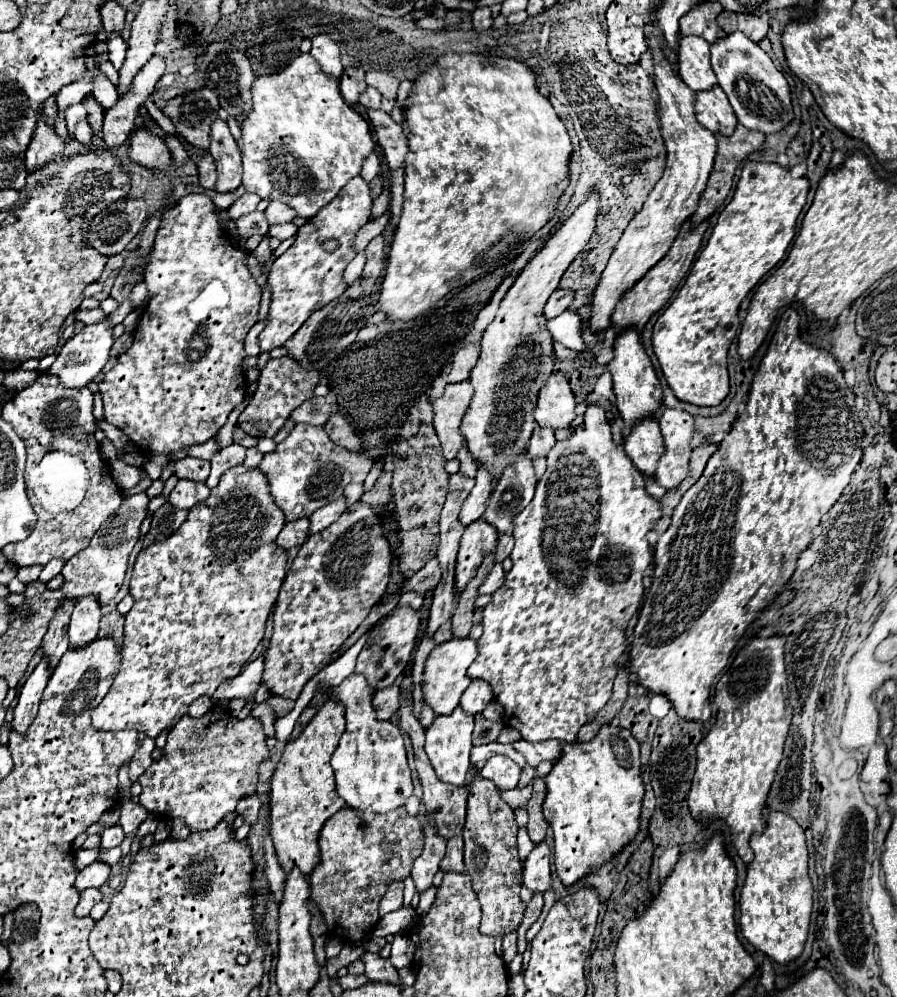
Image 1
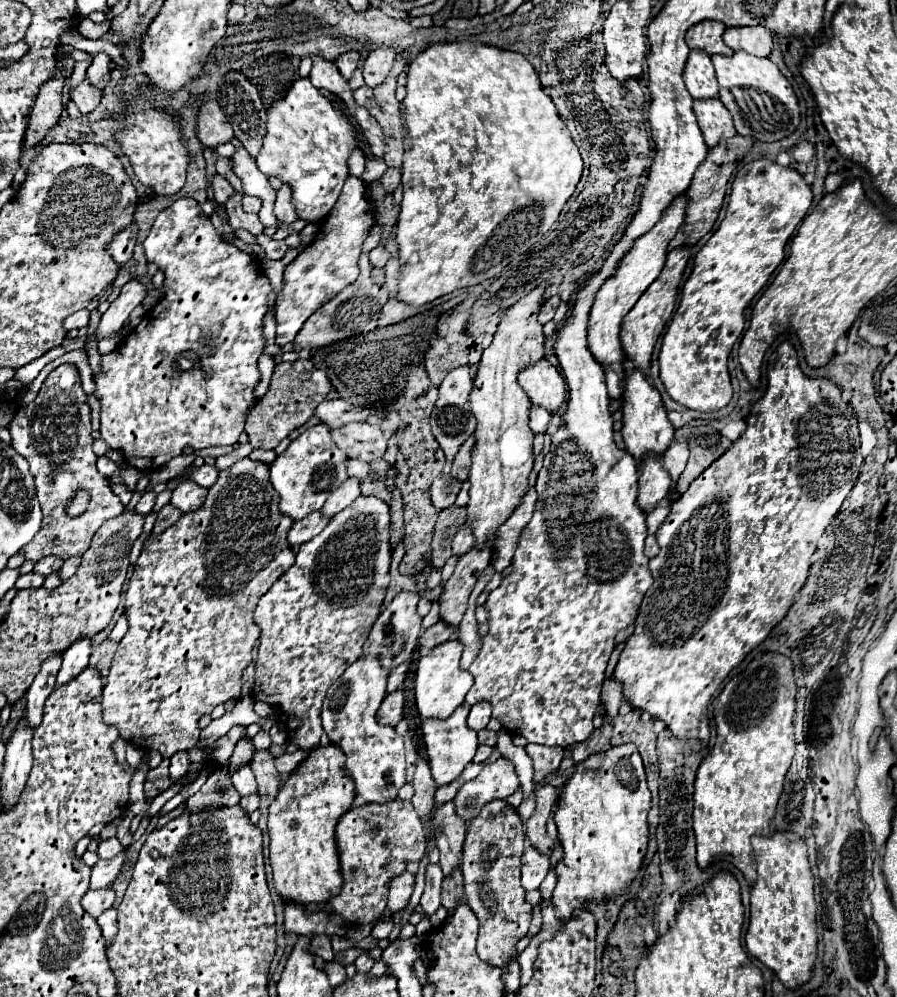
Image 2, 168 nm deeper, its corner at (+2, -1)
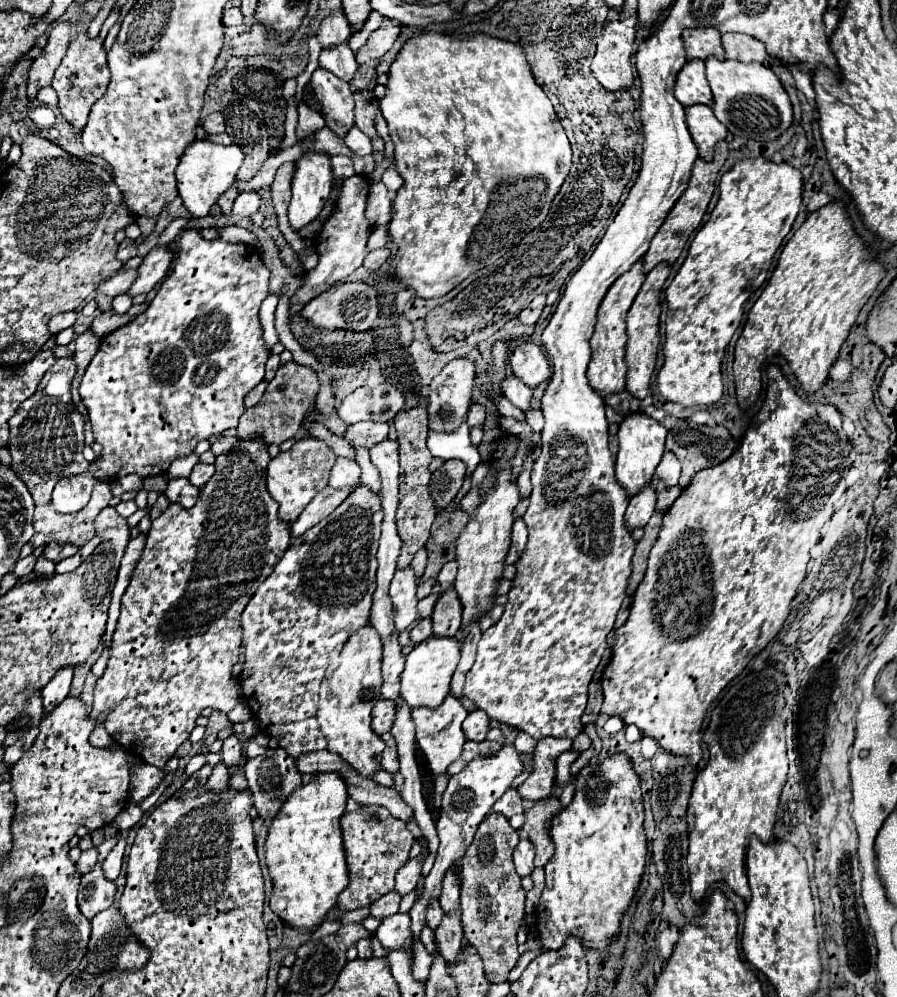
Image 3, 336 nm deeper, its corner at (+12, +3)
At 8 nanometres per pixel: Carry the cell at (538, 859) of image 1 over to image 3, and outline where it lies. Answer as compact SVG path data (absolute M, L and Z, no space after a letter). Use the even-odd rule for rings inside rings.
M522 837L516 851L514 851L514 865L516 873L520 877L528 877L534 869L534 845L530 843L528 837Z

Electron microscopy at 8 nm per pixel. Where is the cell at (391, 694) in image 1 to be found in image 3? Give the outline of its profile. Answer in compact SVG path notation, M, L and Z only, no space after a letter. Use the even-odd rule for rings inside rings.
M378 699L372 709L372 731L384 735L392 729L394 723L394 703L388 699Z

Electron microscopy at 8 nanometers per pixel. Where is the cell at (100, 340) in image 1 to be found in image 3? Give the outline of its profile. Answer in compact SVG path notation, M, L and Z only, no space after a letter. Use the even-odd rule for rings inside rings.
M156 245L146 257L144 263L138 267L138 277L128 291L130 297L136 297L140 293L148 293L154 289L154 285L166 275L170 263L174 259L174 251L170 251L168 245Z

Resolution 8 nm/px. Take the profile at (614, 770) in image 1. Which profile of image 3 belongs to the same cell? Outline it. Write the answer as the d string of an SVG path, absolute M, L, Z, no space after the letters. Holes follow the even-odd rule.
M618 753L618 755L612 755L608 757L606 761L600 761L598 765L588 765L580 771L580 775L574 779L576 783L576 793L574 793L574 799L572 803L552 819L550 823L550 837L556 845L556 851L552 855L552 859L546 863L544 871L546 871L546 889L542 891L542 897L540 897L540 903L538 903L538 909L536 909L536 931L538 931L538 937L542 941L542 947L544 949L560 949L566 939L572 935L572 937L578 937L584 945L584 949L594 949L600 953L600 959L606 957L606 949L608 945L620 935L620 919L622 915L626 913L628 905L632 903L632 897L642 881L642 875L644 875L644 865L646 865L646 853L648 853L648 845L646 845L646 835L644 835L644 807L642 807L642 793L640 793L640 779L638 775L634 773L632 769L632 763L628 761L628 757L624 753Z

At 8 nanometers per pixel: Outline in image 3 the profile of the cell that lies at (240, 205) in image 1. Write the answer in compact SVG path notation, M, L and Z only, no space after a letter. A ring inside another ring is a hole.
M246 191L246 193L240 193L238 199L234 201L234 211L236 215L252 215L256 213L260 207L260 197L256 191Z

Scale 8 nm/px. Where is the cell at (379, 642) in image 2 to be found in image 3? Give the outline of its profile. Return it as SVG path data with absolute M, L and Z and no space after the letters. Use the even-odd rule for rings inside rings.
M410 567L396 571L390 585L390 599L394 601L394 623L398 633L408 629L418 617L416 587L418 587L418 581Z

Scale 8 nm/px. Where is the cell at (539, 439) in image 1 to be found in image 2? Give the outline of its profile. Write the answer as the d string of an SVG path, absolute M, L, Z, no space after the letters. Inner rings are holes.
M538 405L530 407L530 429L534 431L534 435L542 435L546 433L546 427L550 423L550 413Z

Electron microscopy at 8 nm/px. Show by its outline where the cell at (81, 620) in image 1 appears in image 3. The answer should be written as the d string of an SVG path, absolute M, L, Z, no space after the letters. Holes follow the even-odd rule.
M64 667L56 673L56 677L42 689L42 703L44 703L44 713L52 711L56 703L68 697L70 693L70 683L72 683L72 669Z

